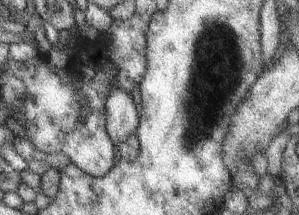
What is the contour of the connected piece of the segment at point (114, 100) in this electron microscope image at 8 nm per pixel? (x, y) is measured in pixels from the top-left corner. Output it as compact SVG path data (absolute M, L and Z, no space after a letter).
M114 86L108 92L108 98L104 102L104 114L106 116L106 132L112 139L117 154L119 144L126 142L130 135L136 132L136 128L140 124L140 114L134 105L131 94L126 94L118 86Z

